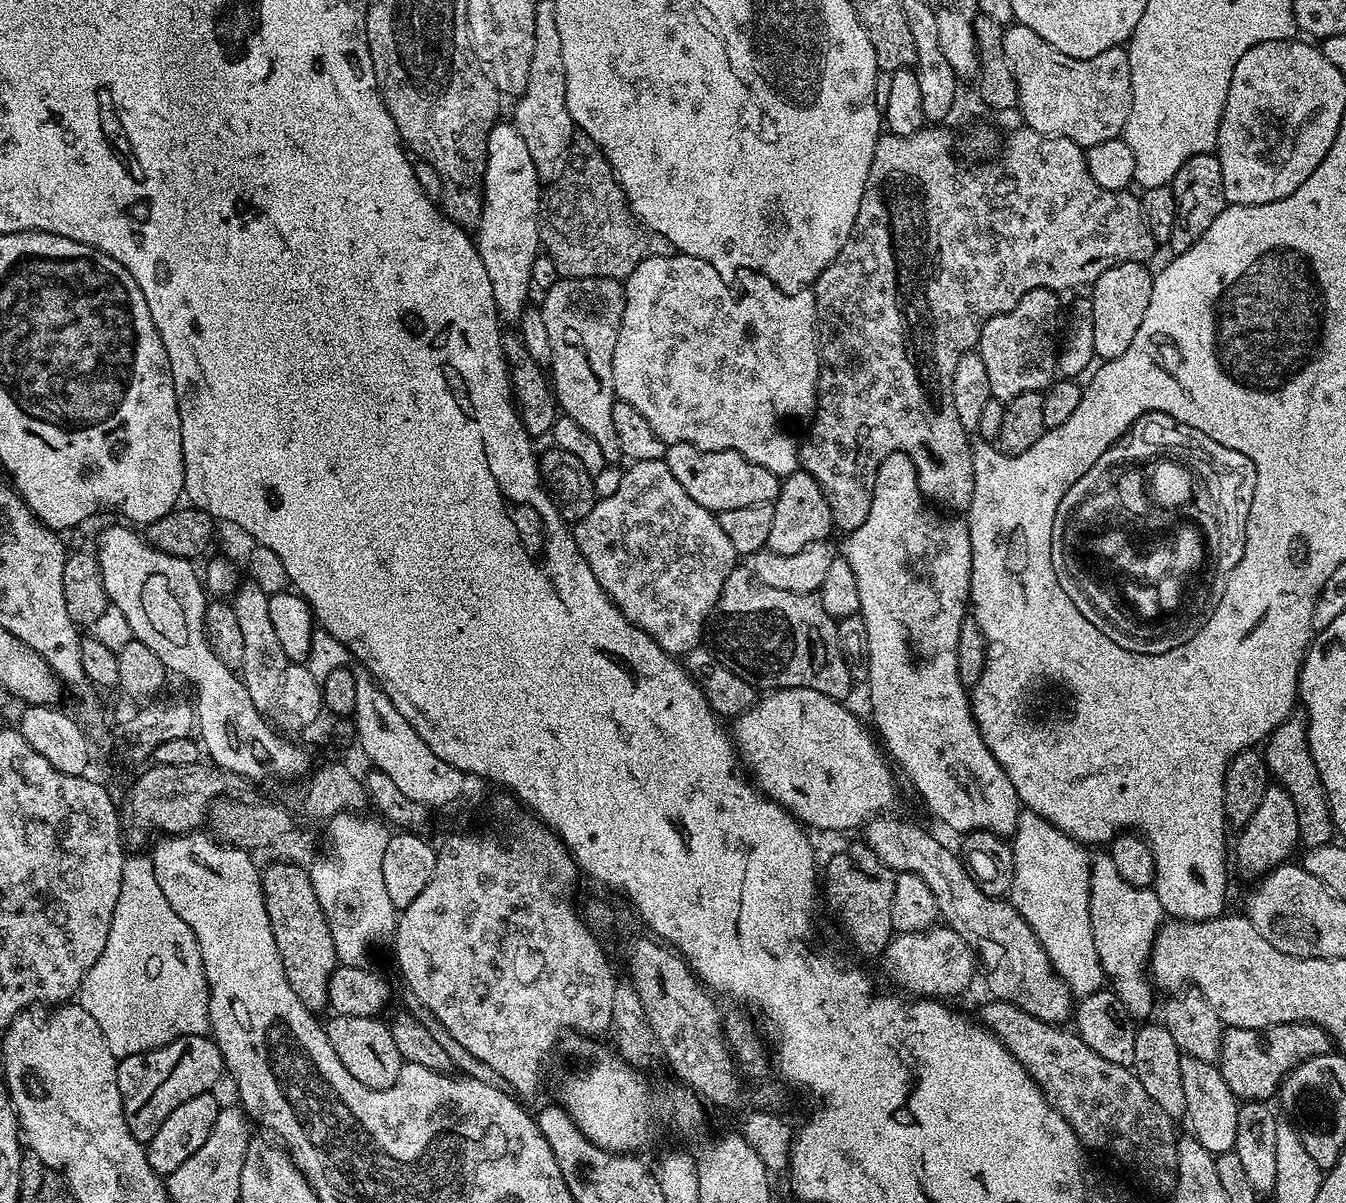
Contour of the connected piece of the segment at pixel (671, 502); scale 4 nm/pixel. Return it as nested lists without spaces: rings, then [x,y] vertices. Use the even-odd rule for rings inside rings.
[[[638,460],[623,469],[624,477],[618,494],[605,500],[597,499],[594,510],[586,518],[575,521],[574,535],[582,558],[590,566],[602,590],[620,609],[620,613],[656,639],[665,650],[677,658],[692,651],[705,639],[705,621],[713,615],[726,578],[737,567],[738,554],[726,538],[717,513],[698,506],[686,490],[670,474],[663,460]]]

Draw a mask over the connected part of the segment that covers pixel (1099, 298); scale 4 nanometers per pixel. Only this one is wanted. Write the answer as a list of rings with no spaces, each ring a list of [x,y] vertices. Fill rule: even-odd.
[[[1122,262],[1118,266],[1110,266],[1090,286],[1090,301],[1094,322],[1094,350],[1101,361],[1113,360],[1122,354],[1130,342],[1134,342],[1134,334],[1138,334],[1138,326],[1142,326],[1142,318],[1146,315],[1146,306],[1150,306],[1150,290],[1153,273],[1148,264]]]

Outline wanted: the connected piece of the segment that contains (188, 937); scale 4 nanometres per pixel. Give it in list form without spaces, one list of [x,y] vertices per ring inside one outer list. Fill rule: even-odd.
[[[129,855],[125,859],[110,932],[106,934],[106,944],[98,960],[90,966],[80,984],[78,1003],[98,1022],[98,1030],[102,1030],[106,1046],[110,1046],[110,1054],[118,1058],[149,1052],[183,1036],[202,1036],[209,1031],[208,979],[198,942],[190,926],[186,926],[186,922],[174,914],[170,902],[166,902],[166,894],[162,894],[162,886],[158,886],[158,878],[154,878],[151,855]]]

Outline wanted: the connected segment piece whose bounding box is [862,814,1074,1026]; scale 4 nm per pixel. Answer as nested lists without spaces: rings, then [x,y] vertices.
[[[892,814],[872,817],[863,825],[863,832],[863,843],[874,850],[874,854],[878,854],[878,858],[882,858],[882,862],[890,866],[893,872],[918,874],[918,878],[934,890],[939,919],[953,928],[966,946],[970,946],[982,976],[984,972],[984,984],[995,999],[1010,1002],[1018,1006],[1018,1010],[1026,1010],[1026,1014],[1034,1014],[1034,1018],[1047,1024],[1063,1025],[1064,1019],[1073,1015],[1072,991],[1053,970],[1046,950],[1042,950],[1026,918],[1022,918],[1022,914],[1018,914],[1016,907],[1007,899],[982,894],[982,890],[978,890],[972,881],[963,859],[953,849],[952,853],[926,829],[908,820],[895,820]]]

